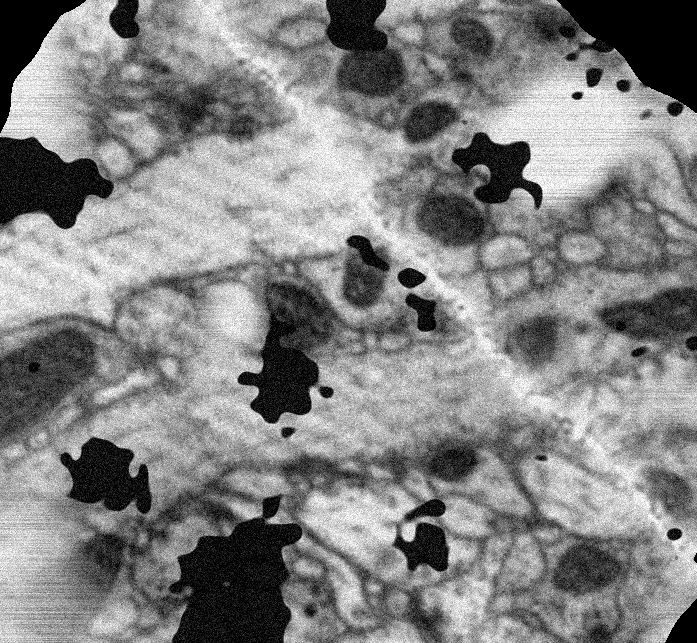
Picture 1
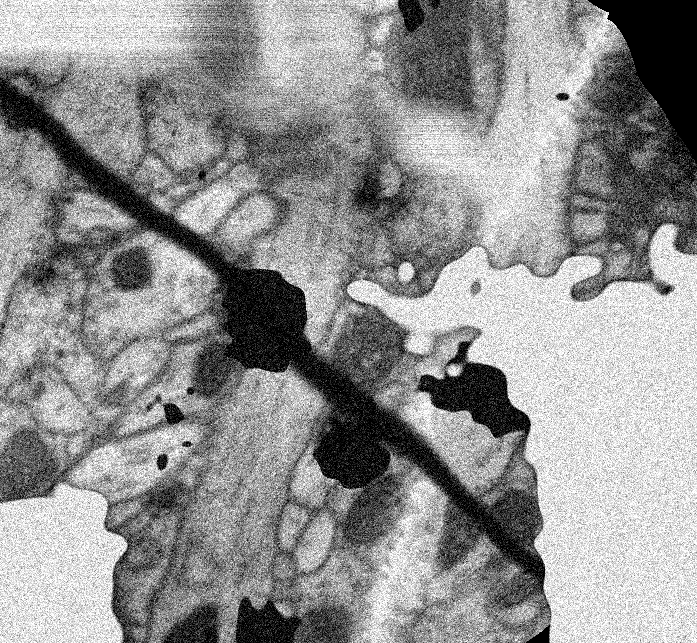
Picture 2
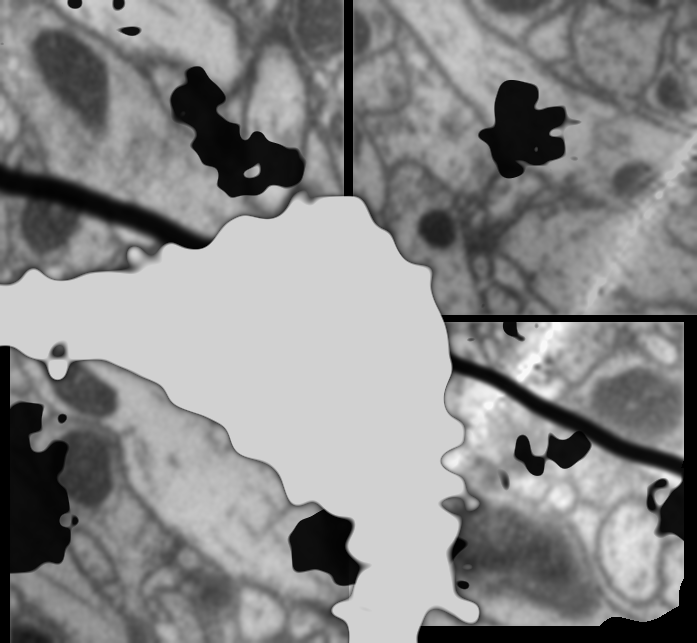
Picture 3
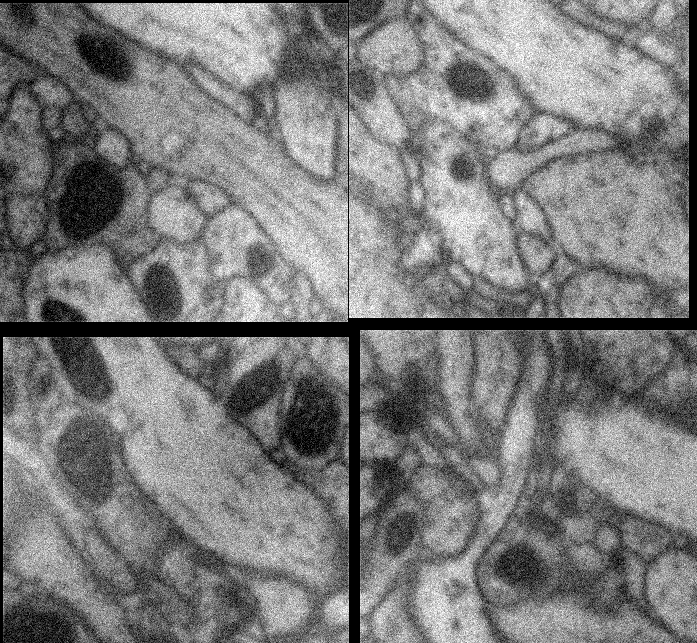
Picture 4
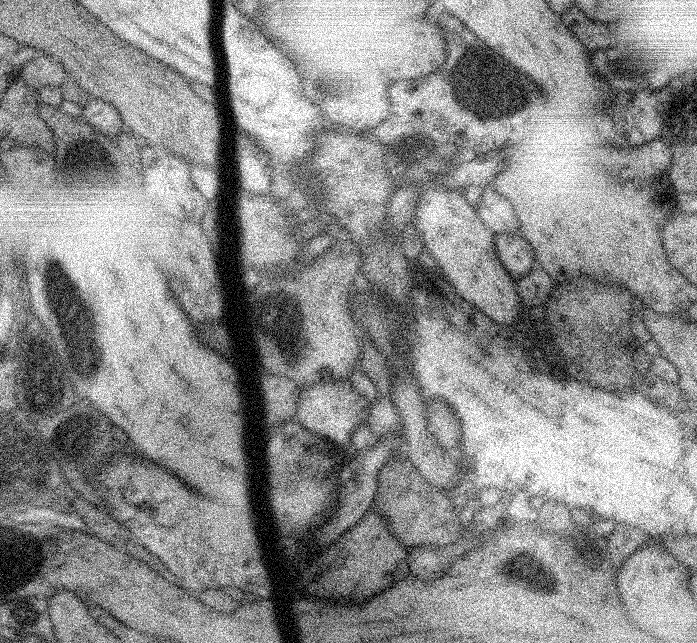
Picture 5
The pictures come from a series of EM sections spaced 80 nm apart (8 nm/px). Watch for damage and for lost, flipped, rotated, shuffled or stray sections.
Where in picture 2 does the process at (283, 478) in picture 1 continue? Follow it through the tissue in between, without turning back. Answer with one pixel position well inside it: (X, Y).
(258, 212)

